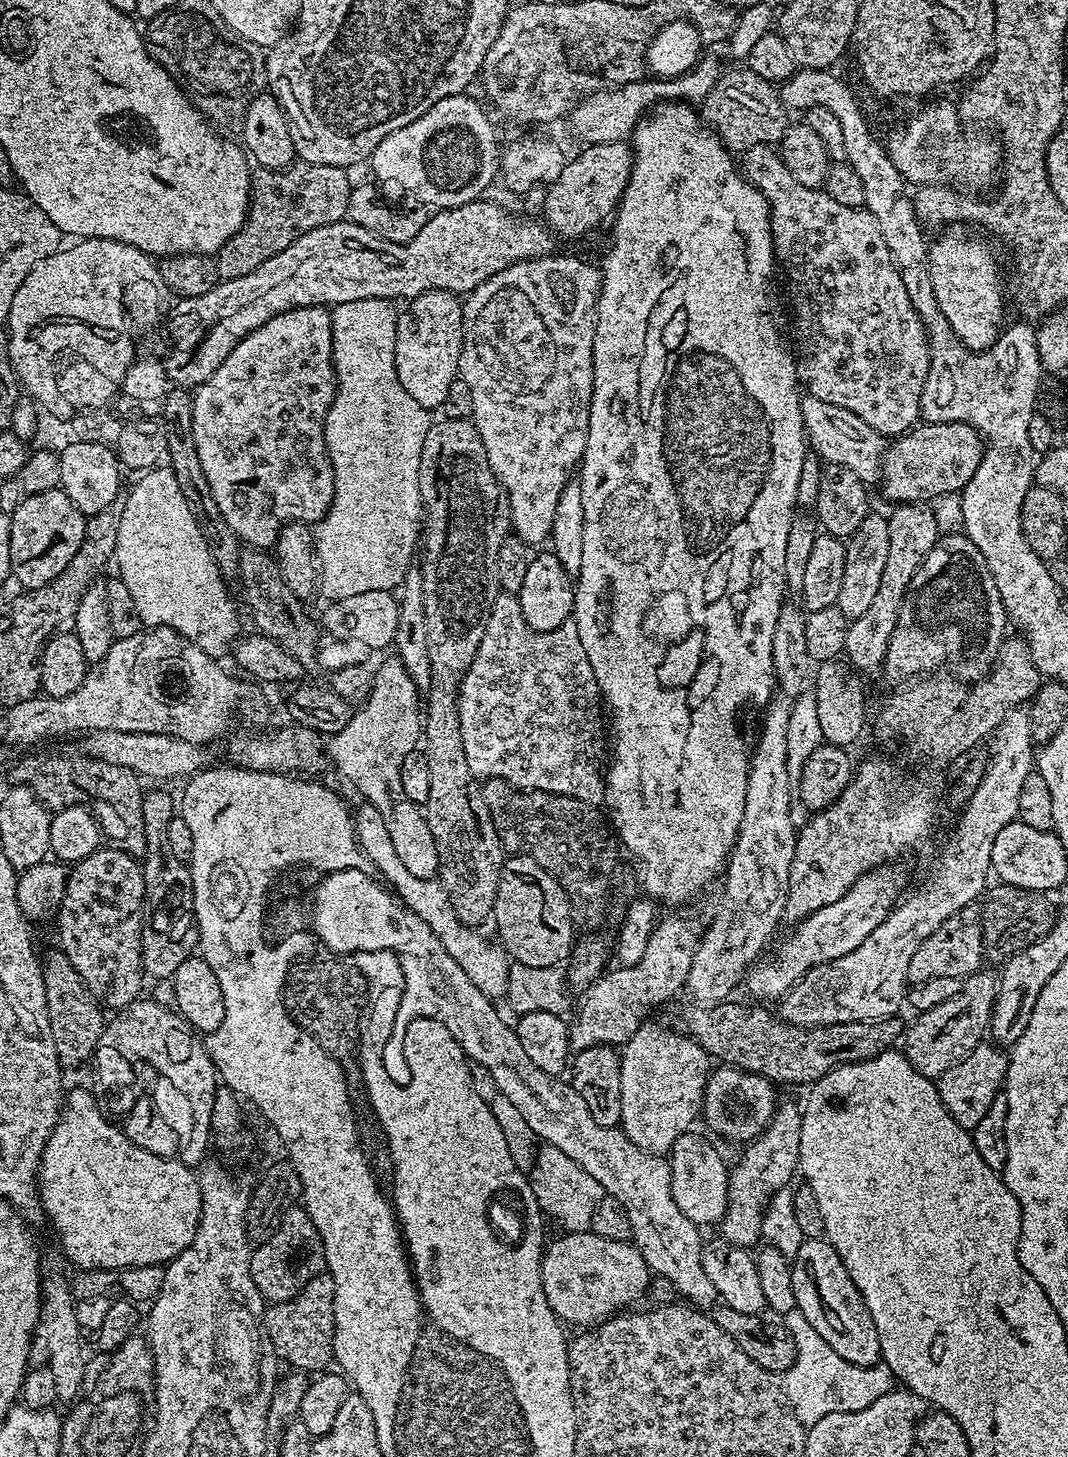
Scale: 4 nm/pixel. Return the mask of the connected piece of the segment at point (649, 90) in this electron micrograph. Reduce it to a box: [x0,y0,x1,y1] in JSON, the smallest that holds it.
[570,55,722,145]

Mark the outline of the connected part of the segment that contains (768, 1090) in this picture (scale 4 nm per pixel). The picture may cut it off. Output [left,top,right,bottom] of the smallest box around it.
[702,1066,778,1142]

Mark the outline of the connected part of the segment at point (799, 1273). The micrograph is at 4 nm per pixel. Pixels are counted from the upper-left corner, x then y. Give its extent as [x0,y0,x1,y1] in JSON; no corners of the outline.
[790,1238,881,1368]

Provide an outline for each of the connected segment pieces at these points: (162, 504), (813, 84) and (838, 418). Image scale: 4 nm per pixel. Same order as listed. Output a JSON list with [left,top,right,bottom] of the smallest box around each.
[[114,466,240,658],[781,69,908,209],[800,394,886,482]]

